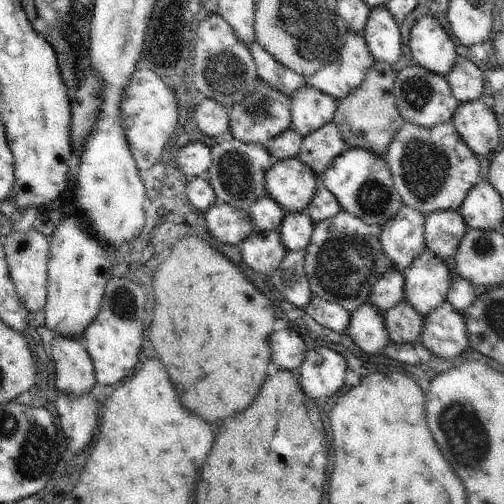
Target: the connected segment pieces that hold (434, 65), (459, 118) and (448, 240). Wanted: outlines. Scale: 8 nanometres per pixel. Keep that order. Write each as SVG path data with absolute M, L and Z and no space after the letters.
M432 16L421 17L410 32L413 62L433 74L447 77L458 62L458 43Z
M481 99L462 103L451 122L458 137L475 156L491 160L493 152L501 147L499 125L493 108Z
M440 210L425 216L426 249L442 259L454 255L468 228L458 211Z

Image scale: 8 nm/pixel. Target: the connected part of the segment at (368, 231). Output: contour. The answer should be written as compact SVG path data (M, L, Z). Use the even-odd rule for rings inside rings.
M343 209L333 218L317 223L305 249L304 266L313 297L337 303L351 314L367 303L376 282L392 266L383 252L380 236L380 227L366 225Z

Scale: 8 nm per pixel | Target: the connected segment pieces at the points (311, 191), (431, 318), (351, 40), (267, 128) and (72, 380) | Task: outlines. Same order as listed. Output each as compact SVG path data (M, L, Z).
M297 157L277 161L264 174L265 195L285 212L298 213L307 209L318 188L313 171Z
M447 301L423 318L421 344L442 359L452 359L469 350L470 340L462 314Z
M349 32L339 58L307 78L306 85L340 101L360 86L374 62L363 34Z
M259 81L258 88L229 112L229 132L232 137L245 144L266 145L269 141L283 134L291 126L292 97L273 90L266 82Z
M55 335L52 340L57 375L56 393L80 395L91 392L95 386L95 369L84 346L83 340L75 337Z

